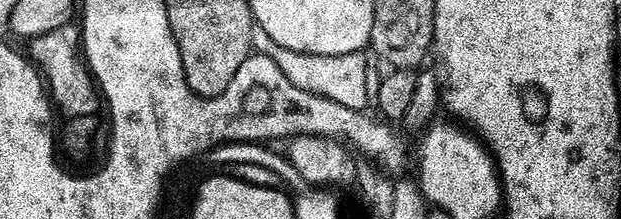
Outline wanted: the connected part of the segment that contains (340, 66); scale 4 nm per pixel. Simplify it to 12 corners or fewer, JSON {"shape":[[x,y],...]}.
{"shape":[[260,26],[252,50],[293,85],[355,111],[371,101],[366,54],[305,54]]}

